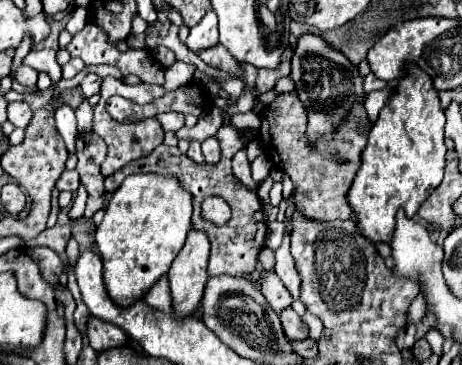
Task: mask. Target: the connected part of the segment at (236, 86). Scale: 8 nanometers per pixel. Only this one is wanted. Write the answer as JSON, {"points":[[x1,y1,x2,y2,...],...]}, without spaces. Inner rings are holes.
{"points":[[232,79,228,83,222,83,222,89,230,93,230,101,228,103,234,103,238,99,238,95,242,93,242,89,244,89,244,81,242,79]]}

